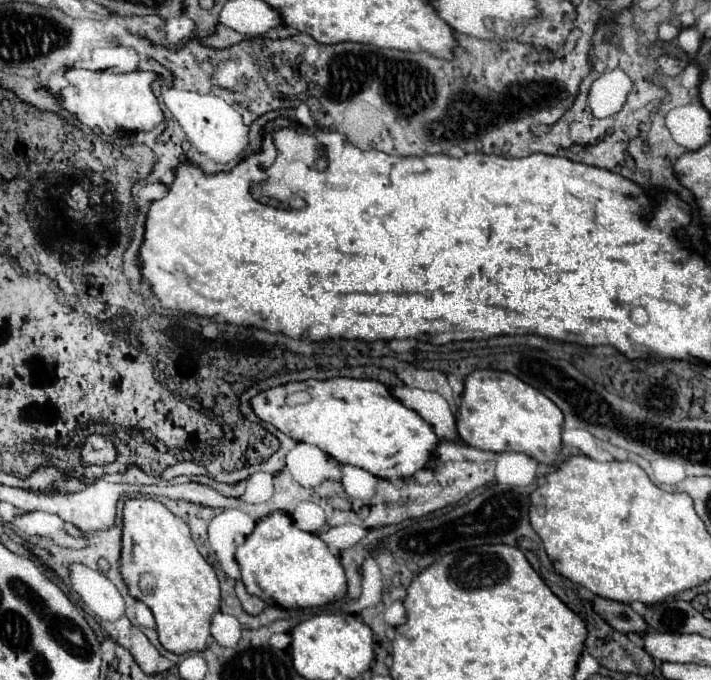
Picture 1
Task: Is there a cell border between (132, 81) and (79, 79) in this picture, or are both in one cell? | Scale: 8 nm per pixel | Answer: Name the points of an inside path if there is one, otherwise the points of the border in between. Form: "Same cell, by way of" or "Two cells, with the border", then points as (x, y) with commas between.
Same cell, by way of (104, 97)

